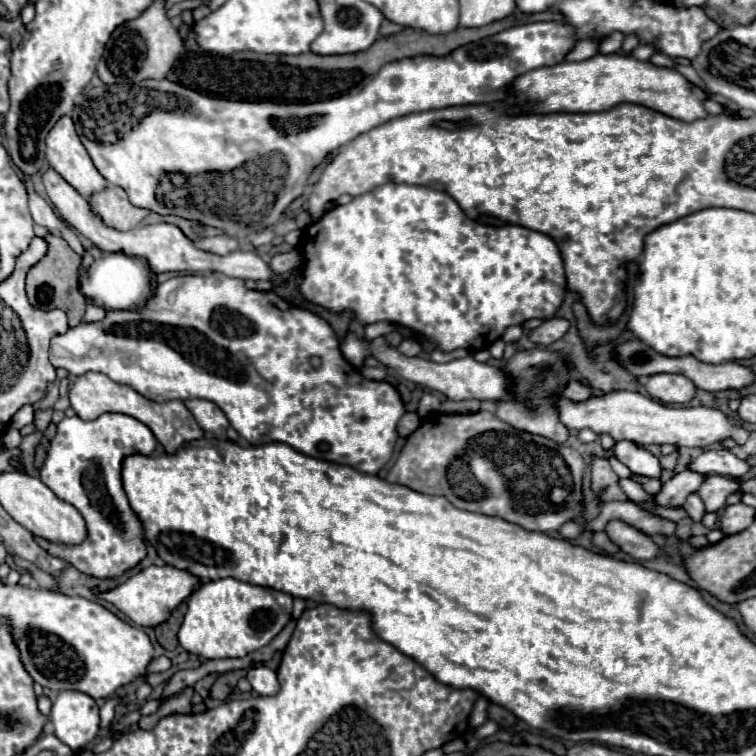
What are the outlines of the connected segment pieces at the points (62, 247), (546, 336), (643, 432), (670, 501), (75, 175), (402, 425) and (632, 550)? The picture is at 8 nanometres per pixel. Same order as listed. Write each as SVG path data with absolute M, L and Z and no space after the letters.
M46 234L44 240L48 242L48 252L40 262L36 262L28 270L28 274L26 274L26 296L28 296L32 306L44 308L44 310L60 308L60 310L66 312L68 324L80 324L82 318L84 318L86 304L88 304L86 298L82 296L82 292L78 290L78 278L80 278L78 268L80 268L82 258L60 236Z
M550 318L550 320L544 320L538 328L534 328L530 332L530 340L534 344L542 344L542 346L550 346L552 342L556 342L558 338L562 338L568 330L568 320L564 318Z
M610 392L606 396L594 396L586 402L570 402L566 398L560 398L558 402L558 410L560 410L560 420L570 428L570 430L582 430L582 428L592 428L596 434L610 434L614 440L632 440L636 444L676 444L680 446L709 446L715 442L719 442L728 437L732 438L736 444L744 444L748 440L748 432L742 426L737 426L730 416L726 416L724 412L716 410L716 408L708 408L708 412L704 412L704 406L696 406L696 408L672 408L672 406L664 406L660 402L654 402L638 392Z
M692 470L678 472L668 482L664 482L662 492L658 496L654 496L654 500L668 508L682 506L686 496L692 492L698 492L698 488L704 480L706 480L706 474L700 474L700 472L692 472Z
M62 116L46 136L48 164L82 196L90 196L106 188L106 178L94 170L86 148L82 146L70 116Z
M408 412L408 414L404 414L404 416L400 418L400 422L398 422L398 434L400 434L402 438L406 438L406 436L412 434L418 426L420 426L420 416L418 416L416 412Z
M610 522L606 526L606 534L610 536L612 542L616 542L620 546L622 552L630 554L634 560L652 560L660 554L660 546L652 542L650 536L646 536L644 532L624 524L624 522Z

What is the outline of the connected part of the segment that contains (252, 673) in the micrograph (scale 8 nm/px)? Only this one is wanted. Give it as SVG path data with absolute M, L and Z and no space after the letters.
M252 666L246 674L246 680L250 686L260 694L260 696L270 696L278 692L278 680L276 672L270 670L268 666Z

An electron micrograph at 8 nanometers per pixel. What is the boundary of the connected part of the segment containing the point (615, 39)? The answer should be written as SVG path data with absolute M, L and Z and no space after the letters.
M614 32L610 38L606 38L606 40L600 44L598 52L600 52L600 54L614 54L614 52L620 50L622 42L624 42L624 36L622 36L620 32Z

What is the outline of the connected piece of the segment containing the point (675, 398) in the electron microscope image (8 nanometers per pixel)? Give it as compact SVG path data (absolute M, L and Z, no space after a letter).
M652 374L646 390L654 400L664 404L686 404L696 394L696 386L682 374Z

